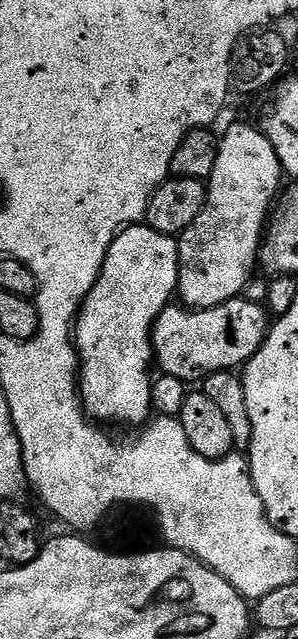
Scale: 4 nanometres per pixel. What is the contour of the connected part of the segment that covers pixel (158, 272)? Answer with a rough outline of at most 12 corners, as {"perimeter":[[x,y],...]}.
{"perimeter":[[113,239],[73,322],[88,417],[152,416],[151,328],[179,242]]}

